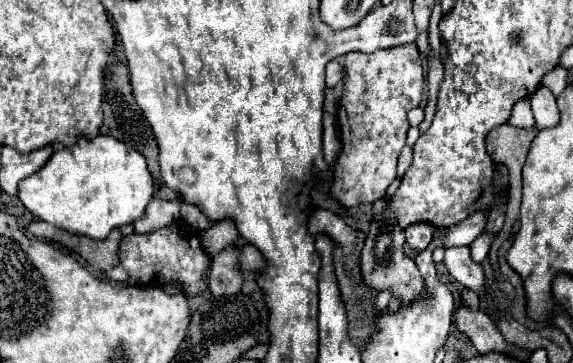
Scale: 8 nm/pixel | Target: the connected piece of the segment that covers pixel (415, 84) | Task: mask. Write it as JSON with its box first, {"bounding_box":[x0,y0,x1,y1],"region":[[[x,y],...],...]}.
{"bounding_box":[332,44,424,208],"region":[[[416,44],[394,46],[394,48],[378,50],[374,54],[350,52],[346,54],[344,68],[346,68],[346,84],[340,100],[340,110],[338,110],[338,124],[342,130],[342,154],[334,164],[336,174],[332,184],[332,196],[342,206],[354,208],[358,204],[370,204],[380,200],[386,194],[392,180],[396,178],[396,160],[400,156],[400,150],[406,144],[406,132],[410,128],[406,114],[408,110],[420,105],[424,72]]]}

